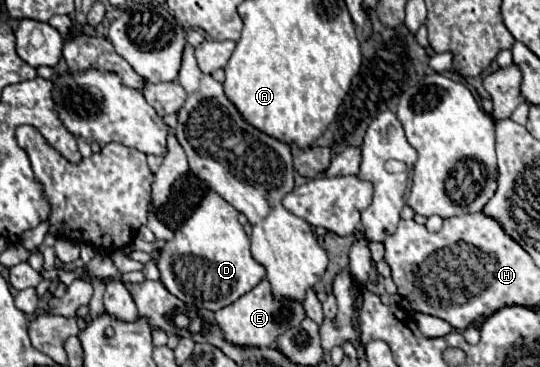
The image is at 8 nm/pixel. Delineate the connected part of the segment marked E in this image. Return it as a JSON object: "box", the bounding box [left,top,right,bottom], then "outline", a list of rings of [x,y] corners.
{"box":[214,280,306,348],"outline":[[[262,280],[256,288],[252,288],[248,294],[244,294],[240,300],[214,312],[214,318],[218,322],[218,328],[222,330],[224,340],[234,346],[242,346],[242,348],[248,348],[248,346],[268,348],[280,332],[288,330],[290,326],[300,324],[300,320],[304,320],[304,316],[306,316],[304,306],[300,302],[272,300],[272,290],[268,288],[268,280]]]}

